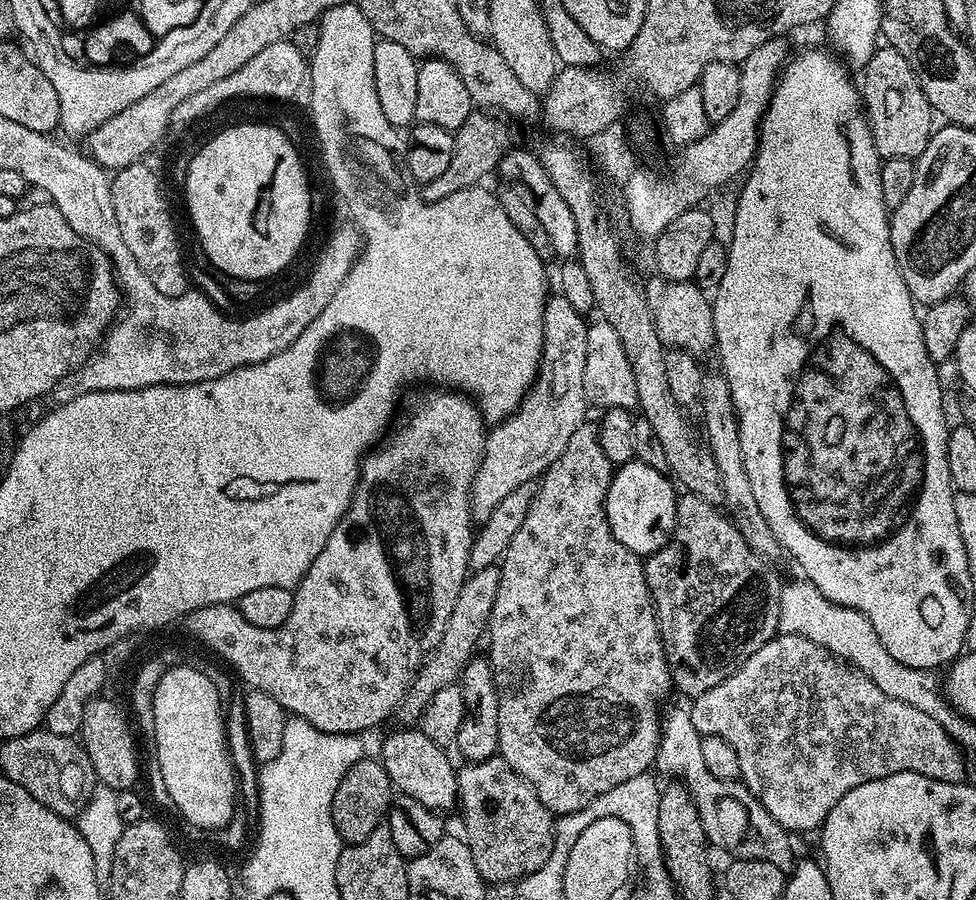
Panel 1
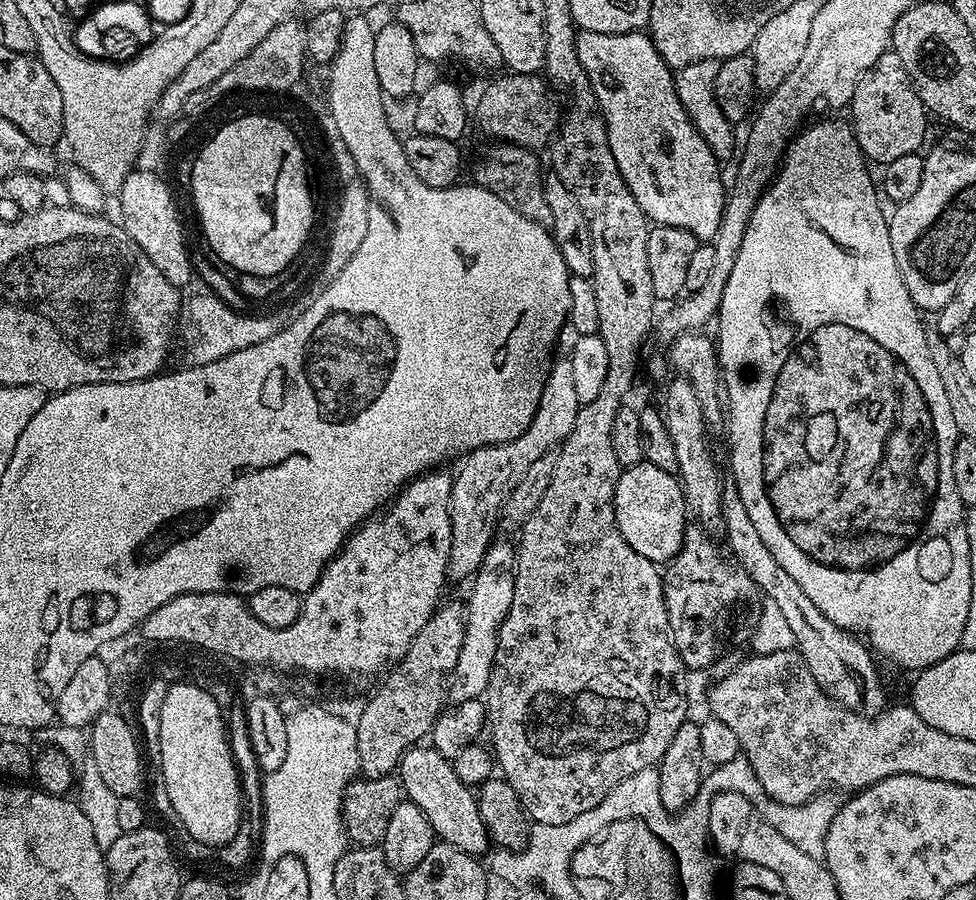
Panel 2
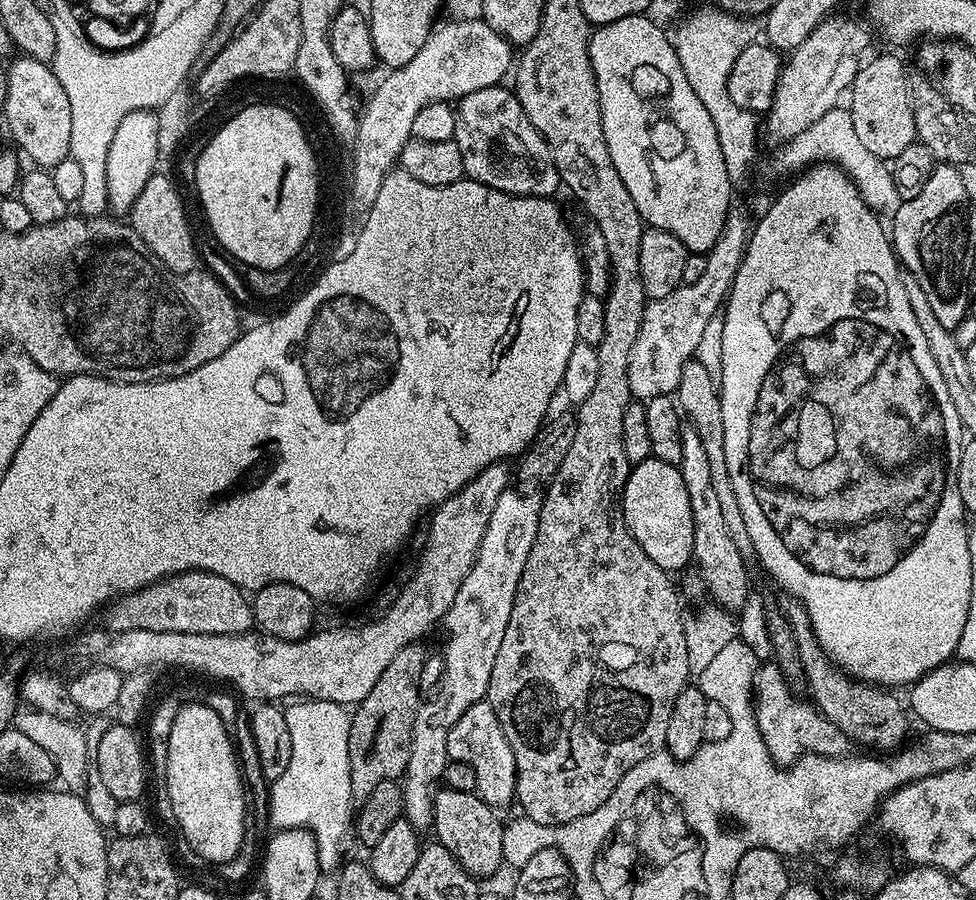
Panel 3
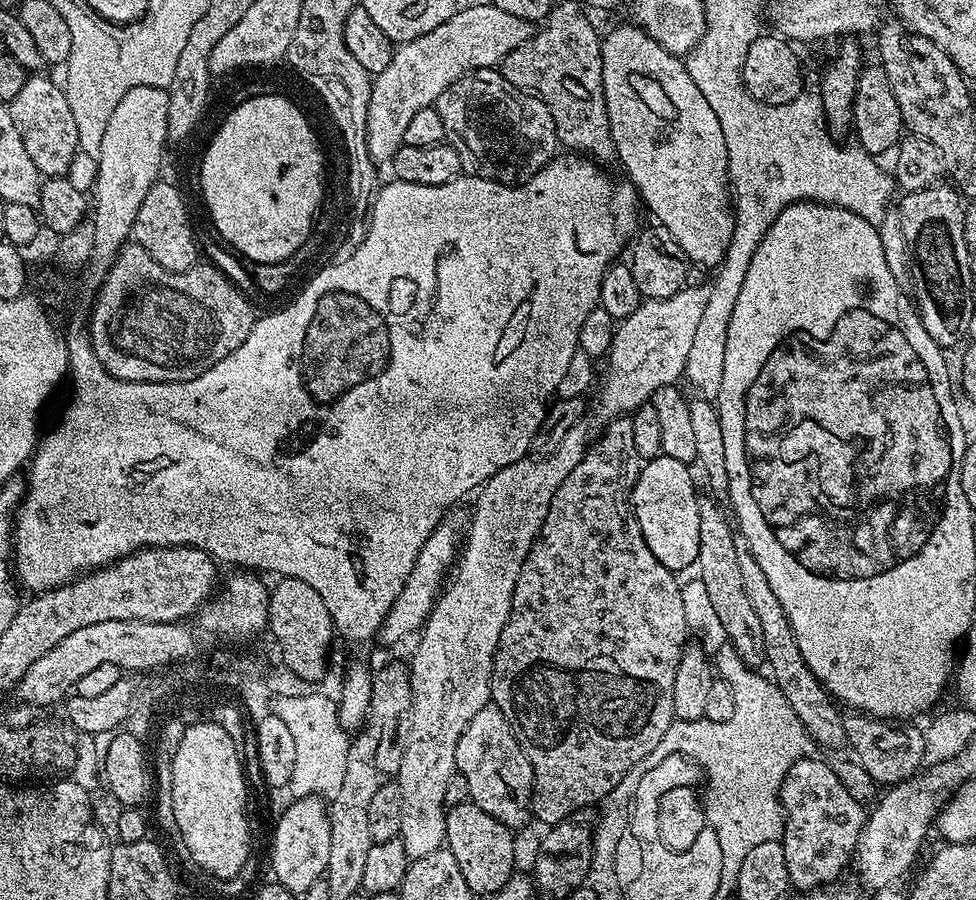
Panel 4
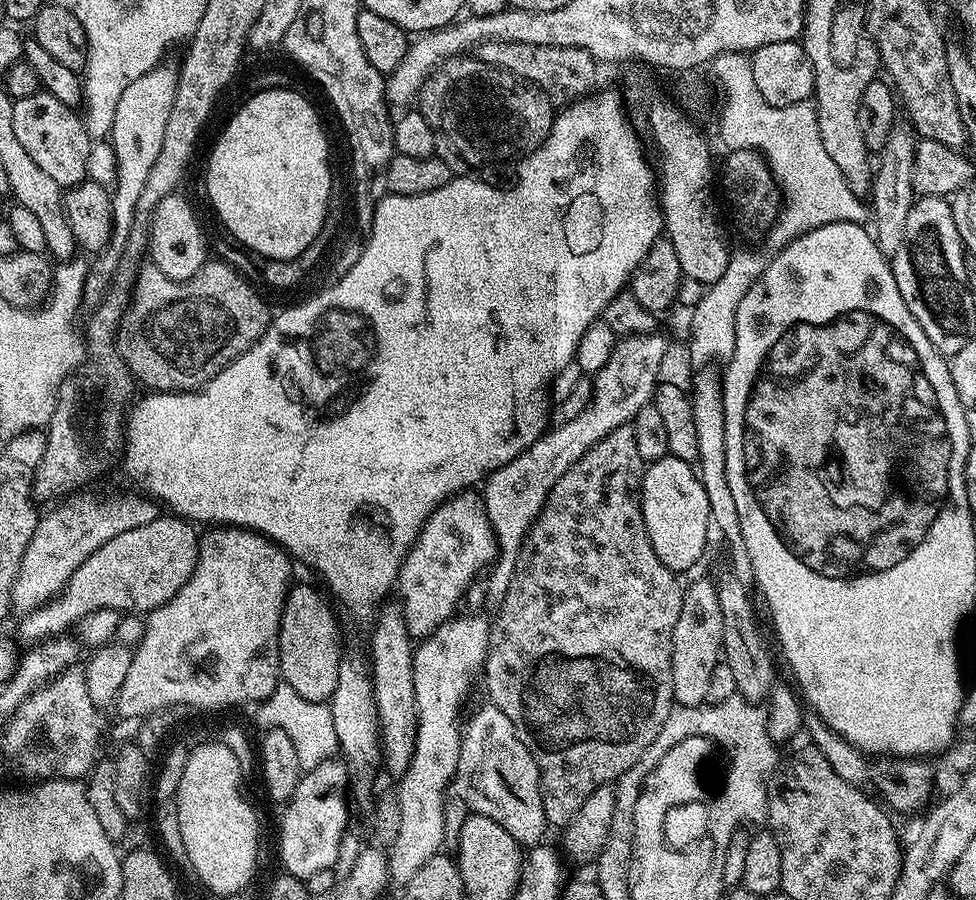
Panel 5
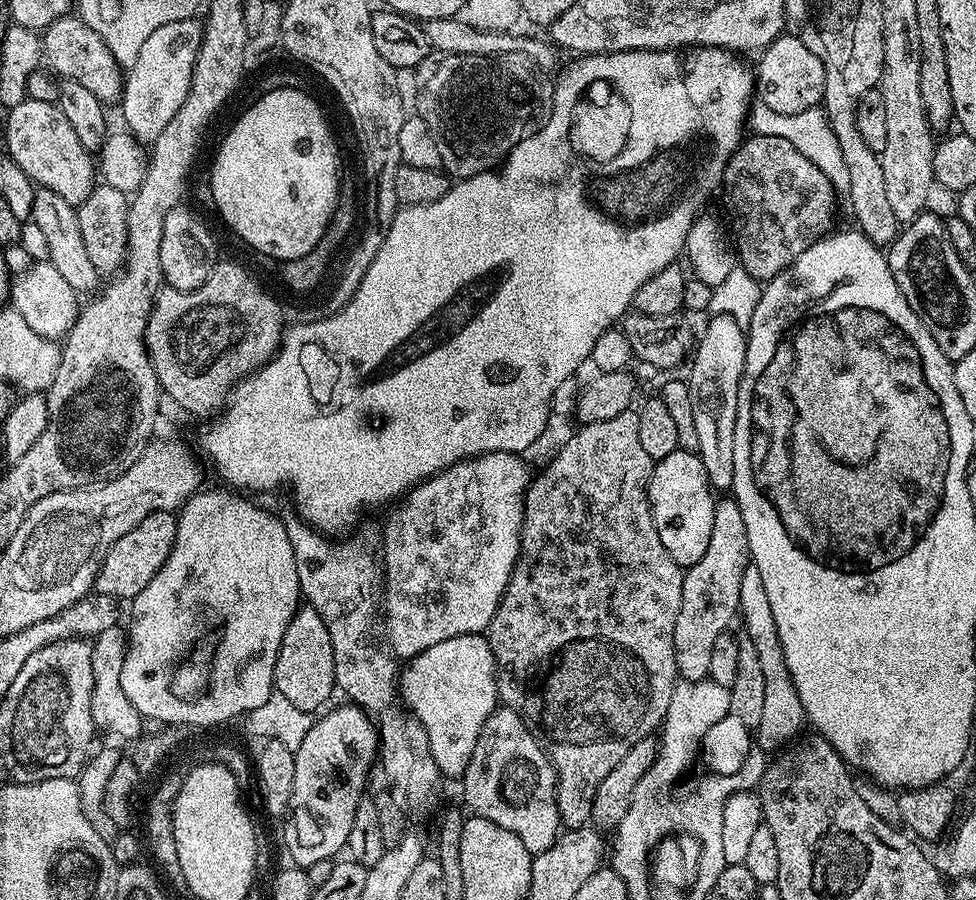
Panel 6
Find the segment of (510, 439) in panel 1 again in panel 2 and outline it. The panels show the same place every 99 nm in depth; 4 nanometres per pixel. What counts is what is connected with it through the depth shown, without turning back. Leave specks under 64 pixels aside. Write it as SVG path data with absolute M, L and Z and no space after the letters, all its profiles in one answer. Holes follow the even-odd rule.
M557 359L553 363L552 371L548 374L548 380L544 383L542 398L538 402L530 426L526 426L526 430L522 430L522 434L518 434L518 438L514 438L510 442L476 448L461 459L464 461L461 462L460 469L452 476L452 489L448 503L450 526L452 527L452 541L448 551L448 574L453 581L455 579L467 581L476 575L482 566L484 555L488 553L488 547L492 545L494 537L497 535L497 533L495 534L496 524L498 528L498 521L501 519L508 493L514 490L514 486L518 486L518 482L522 482L522 474L526 474L526 470L530 470L530 465L533 462L538 462L538 458L542 458L542 454L553 451L557 446L563 444L564 439L574 430L574 418L578 418L580 406L578 393L574 390L574 366L571 359Z

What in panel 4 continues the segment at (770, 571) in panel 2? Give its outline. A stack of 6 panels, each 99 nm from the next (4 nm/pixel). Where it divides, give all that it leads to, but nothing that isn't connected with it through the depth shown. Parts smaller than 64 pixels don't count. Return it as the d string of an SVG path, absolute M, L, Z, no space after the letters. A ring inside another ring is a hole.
M859 710L845 715L844 724L847 747L852 747L851 755L877 785L901 784L925 767L926 742L919 727L911 728L908 722L881 720L878 716L870 716Z

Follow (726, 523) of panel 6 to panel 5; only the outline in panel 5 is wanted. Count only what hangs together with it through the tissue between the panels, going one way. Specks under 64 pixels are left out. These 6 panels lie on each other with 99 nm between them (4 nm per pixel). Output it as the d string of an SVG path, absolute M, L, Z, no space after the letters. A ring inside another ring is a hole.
M710 579L696 580L687 585L684 592L684 605L678 614L678 622L674 622L672 631L672 673L674 674L674 701L681 708L698 708L708 700L710 694L710 677L714 674L714 666L721 663L724 643L722 630L724 618L722 606L718 604L718 590Z

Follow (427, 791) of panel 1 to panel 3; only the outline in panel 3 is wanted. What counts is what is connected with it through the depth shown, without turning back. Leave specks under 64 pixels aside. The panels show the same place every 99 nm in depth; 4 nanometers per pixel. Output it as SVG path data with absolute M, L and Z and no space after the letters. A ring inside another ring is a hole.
M441 787L432 797L432 828L436 832L435 839L446 846L446 850L450 850L454 858L458 858L458 862L471 876L492 876L499 870L500 864L505 863L502 854L504 824L495 815L499 816L492 805L475 792Z

